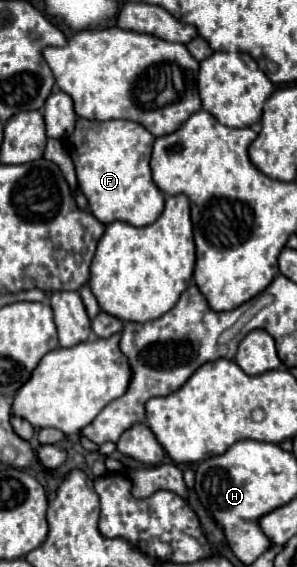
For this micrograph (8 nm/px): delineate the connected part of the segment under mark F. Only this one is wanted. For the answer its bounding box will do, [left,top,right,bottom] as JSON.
[64,119,164,227]

